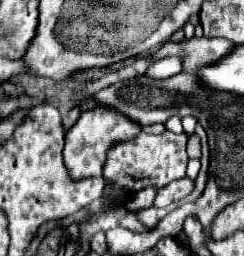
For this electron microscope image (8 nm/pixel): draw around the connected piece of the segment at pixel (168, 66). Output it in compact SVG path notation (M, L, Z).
M164 57L160 61L156 61L148 71L146 75L148 77L160 77L160 79L166 79L166 77L174 77L182 71L182 59L180 57Z

